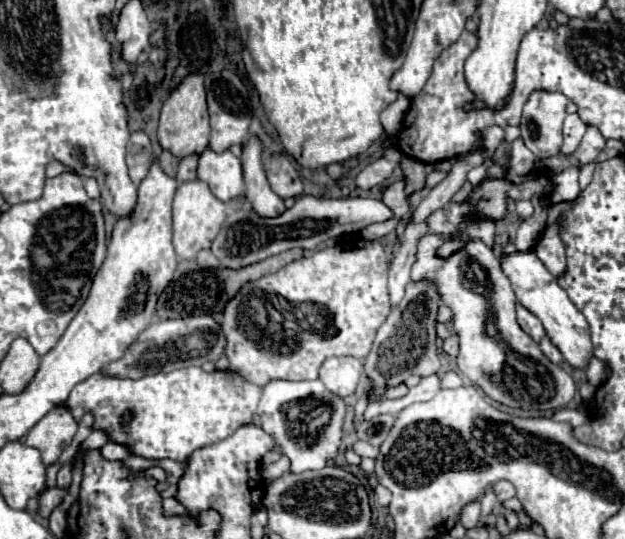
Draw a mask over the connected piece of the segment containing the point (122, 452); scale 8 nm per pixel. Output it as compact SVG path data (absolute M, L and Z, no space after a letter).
M105 443L99 451L107 461L119 461L119 459L125 459L129 455L129 451L117 443Z

